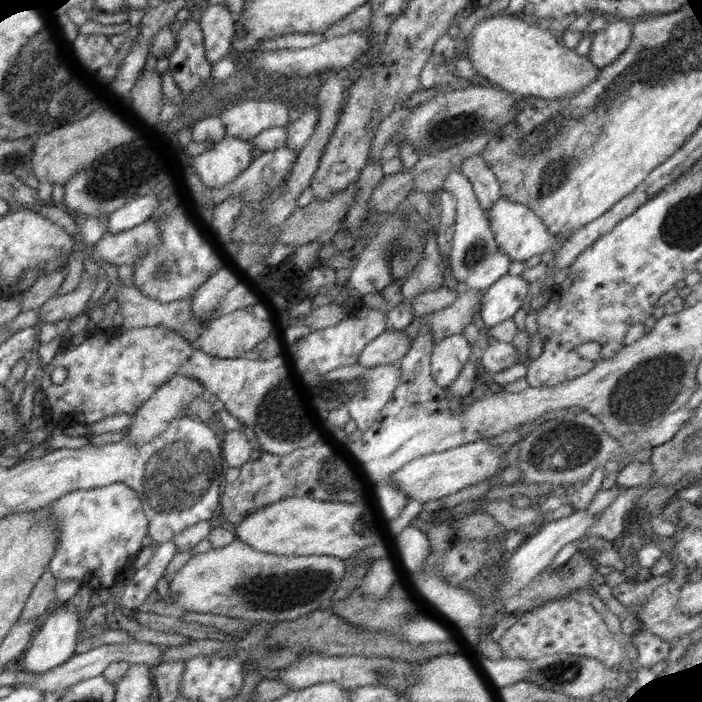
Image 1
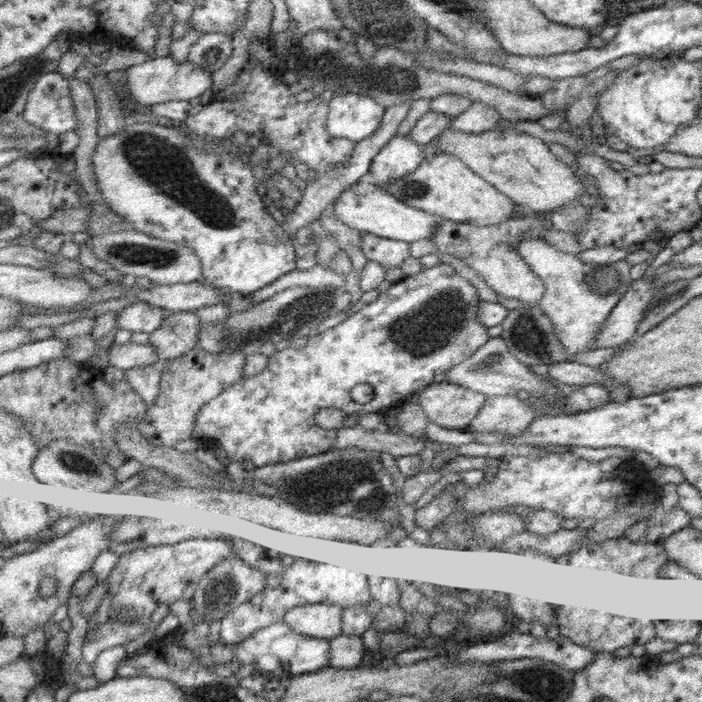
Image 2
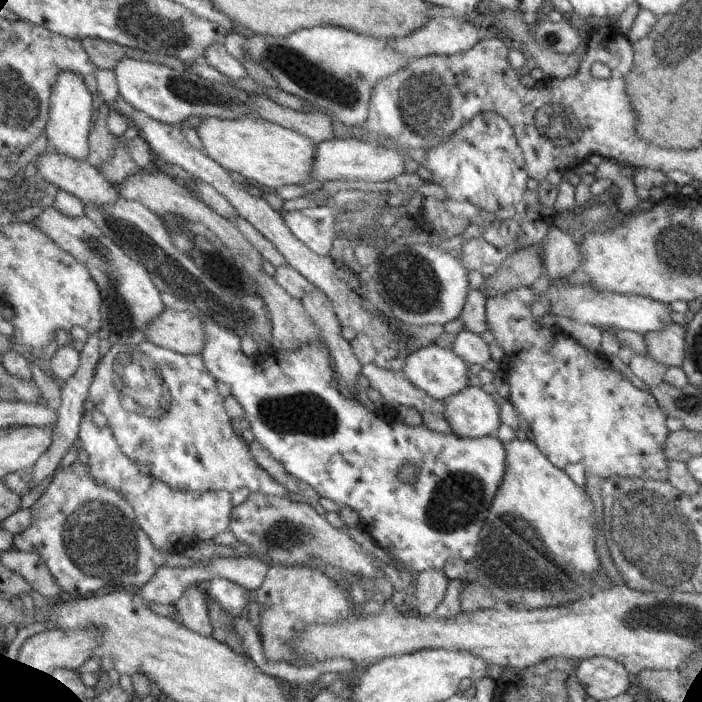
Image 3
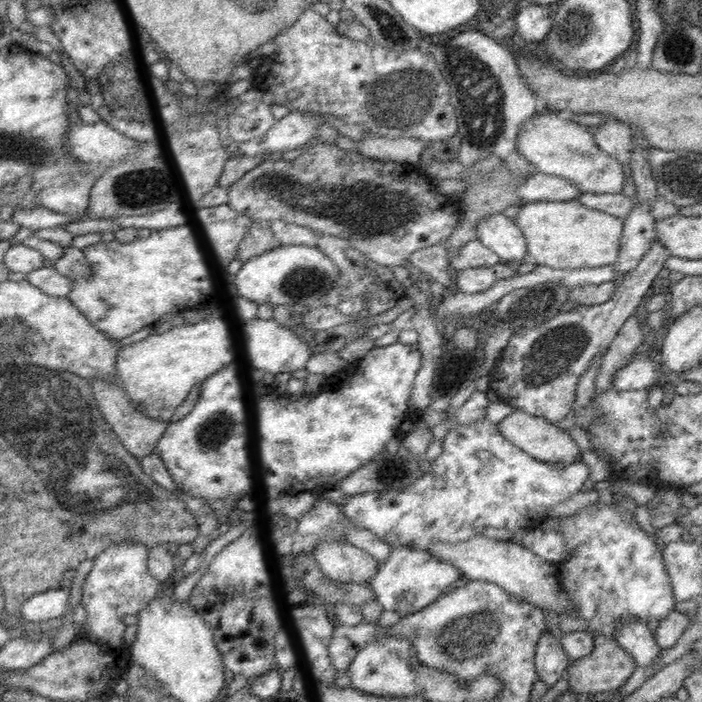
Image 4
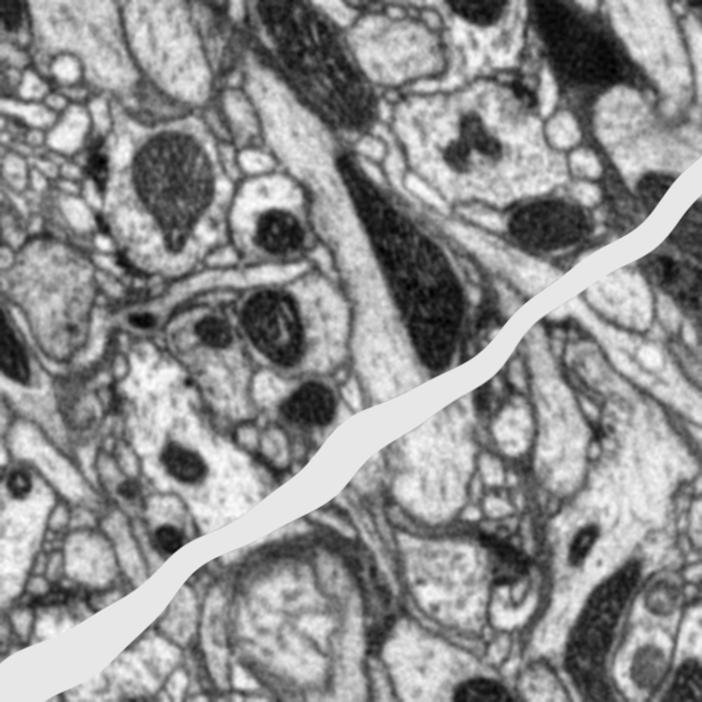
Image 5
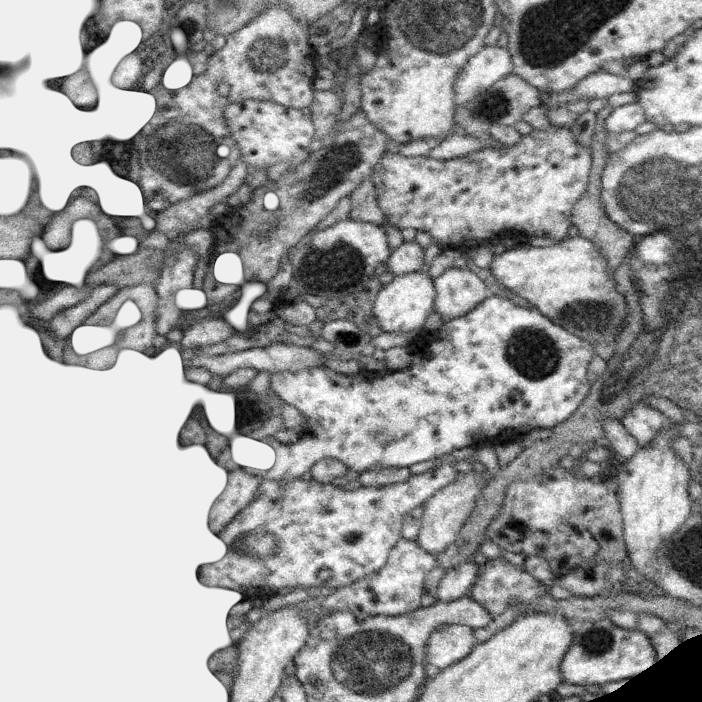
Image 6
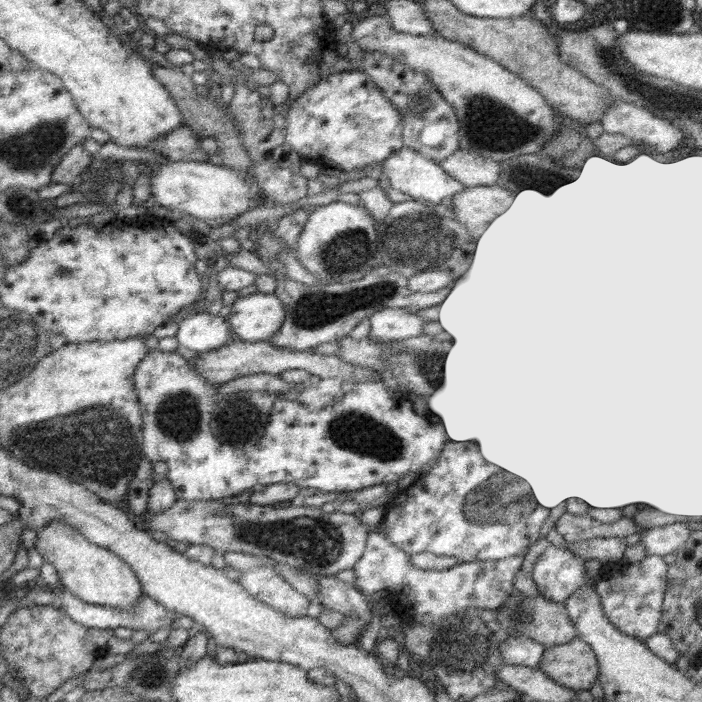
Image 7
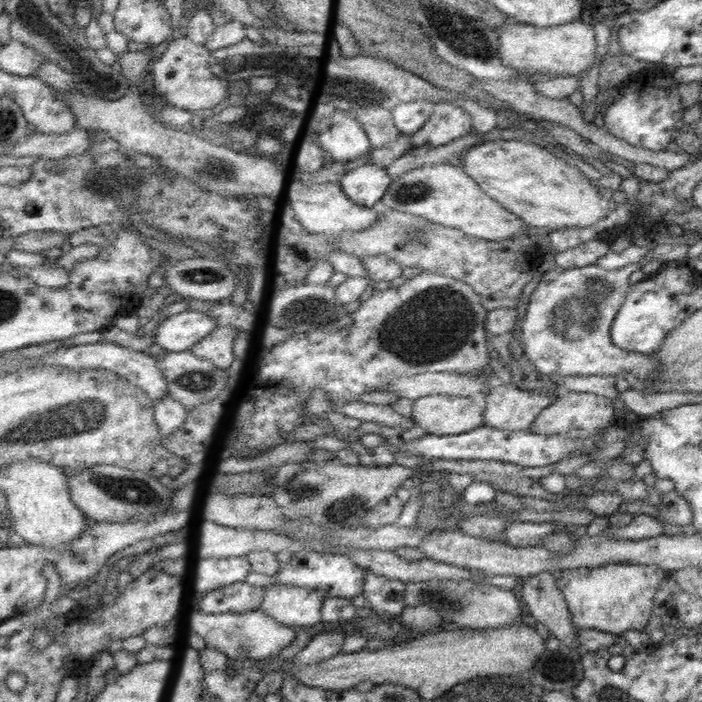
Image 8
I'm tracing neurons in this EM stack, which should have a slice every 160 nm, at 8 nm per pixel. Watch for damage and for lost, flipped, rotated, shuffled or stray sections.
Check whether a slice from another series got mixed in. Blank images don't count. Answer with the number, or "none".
5

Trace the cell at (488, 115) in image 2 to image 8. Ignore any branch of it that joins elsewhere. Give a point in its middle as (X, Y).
(448, 122)

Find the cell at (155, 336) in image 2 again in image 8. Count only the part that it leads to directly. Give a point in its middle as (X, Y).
(216, 347)

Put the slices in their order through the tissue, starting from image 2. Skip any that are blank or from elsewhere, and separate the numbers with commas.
2, 8, 1, 7, 3, 6, 4

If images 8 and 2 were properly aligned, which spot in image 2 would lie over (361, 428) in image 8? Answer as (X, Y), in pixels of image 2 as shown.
(378, 423)

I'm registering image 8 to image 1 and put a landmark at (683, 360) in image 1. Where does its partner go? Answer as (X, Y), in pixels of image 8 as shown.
(63, 189)

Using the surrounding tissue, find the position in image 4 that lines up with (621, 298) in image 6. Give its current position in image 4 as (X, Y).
(96, 419)

